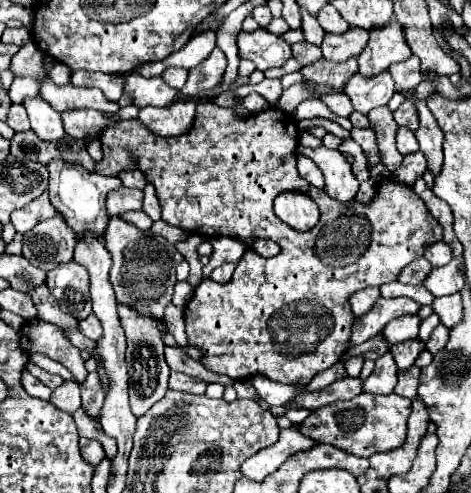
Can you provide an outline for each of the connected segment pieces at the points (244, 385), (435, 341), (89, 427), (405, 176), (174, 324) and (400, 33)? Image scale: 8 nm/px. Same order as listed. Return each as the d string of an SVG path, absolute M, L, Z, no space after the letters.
M244 379L244 381L236 381L236 383L234 383L234 389L236 389L236 393L238 393L240 399L252 399L252 401L256 401L264 411L270 409L270 405L256 393L256 389L252 387L252 383L250 383L248 379Z
M440 323L440 325L432 331L430 339L426 341L426 349L428 349L432 355L436 355L440 349L444 349L446 343L448 343L448 329Z
M78 409L72 417L74 417L74 421L76 421L78 435L80 435L80 437L88 437L88 439L90 439L90 437L98 439L98 441L106 447L106 455L108 455L108 459L112 459L112 457L114 457L114 449L116 449L116 441L114 441L114 439L108 439L108 437L104 435L104 431L98 429L96 423L94 423L82 409Z
M420 151L412 153L412 155L406 155L402 165L396 169L394 173L394 179L400 181L400 183L406 183L406 185L414 185L414 181L418 177L422 177L422 173L426 171L426 161L424 161L424 155Z
M168 305L166 313L164 313L164 319L166 319L166 325L168 325L170 333L174 335L176 343L180 347L186 347L186 333L184 333L184 315L182 315L182 309L174 307L174 305Z
M392 19L388 25L384 25L384 29L372 29L370 41L358 57L358 71L364 77L374 77L386 71L392 63L404 61L410 55L412 51L404 41L404 29L400 29L400 23Z

